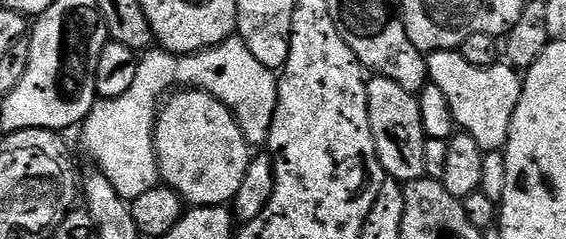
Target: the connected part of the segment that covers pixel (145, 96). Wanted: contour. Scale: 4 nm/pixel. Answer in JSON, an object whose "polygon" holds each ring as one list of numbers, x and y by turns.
{"polygon":[[236,36,197,54,173,54,170,50,150,48,140,55,139,72,135,72,131,88,127,88,123,96,102,98,96,102,80,127,85,150,89,153,88,161,114,184,156,183,159,171,153,127,157,124,159,103,178,88,205,90,213,94,237,117,250,147,264,147,269,140,277,107,278,81,278,75,259,64,259,60,251,56,247,44]]}

